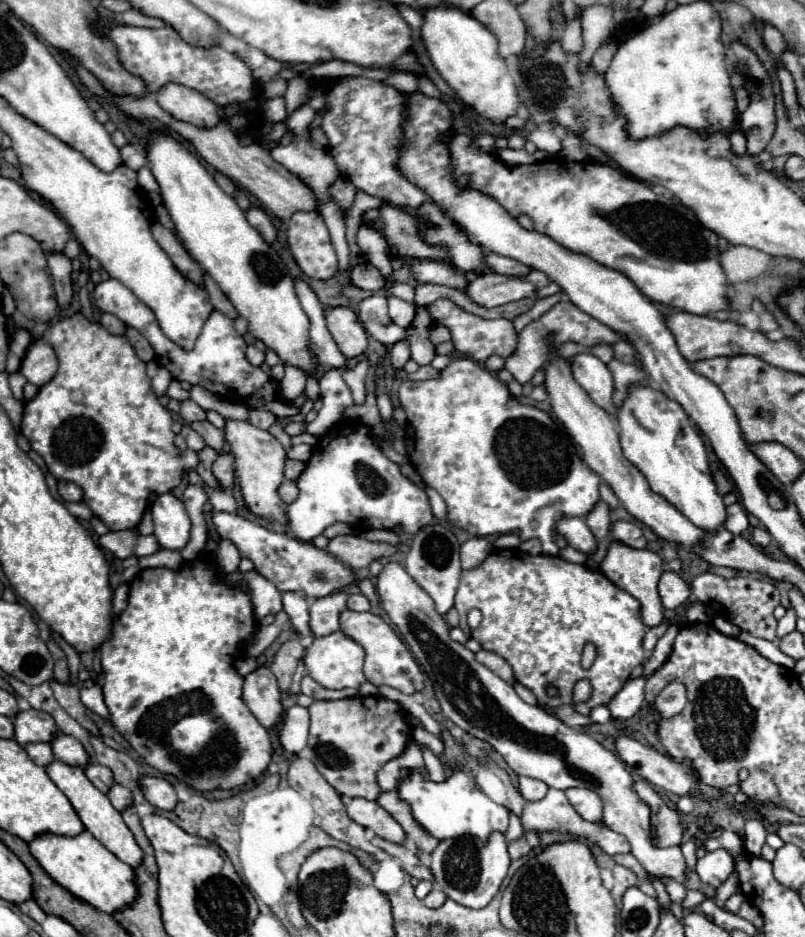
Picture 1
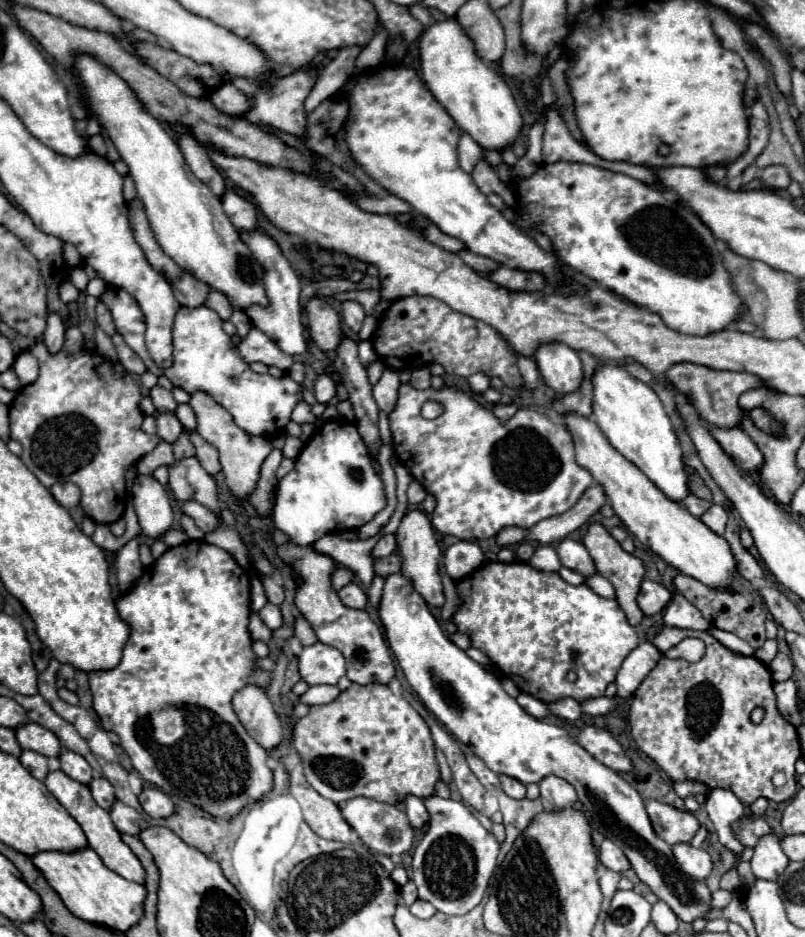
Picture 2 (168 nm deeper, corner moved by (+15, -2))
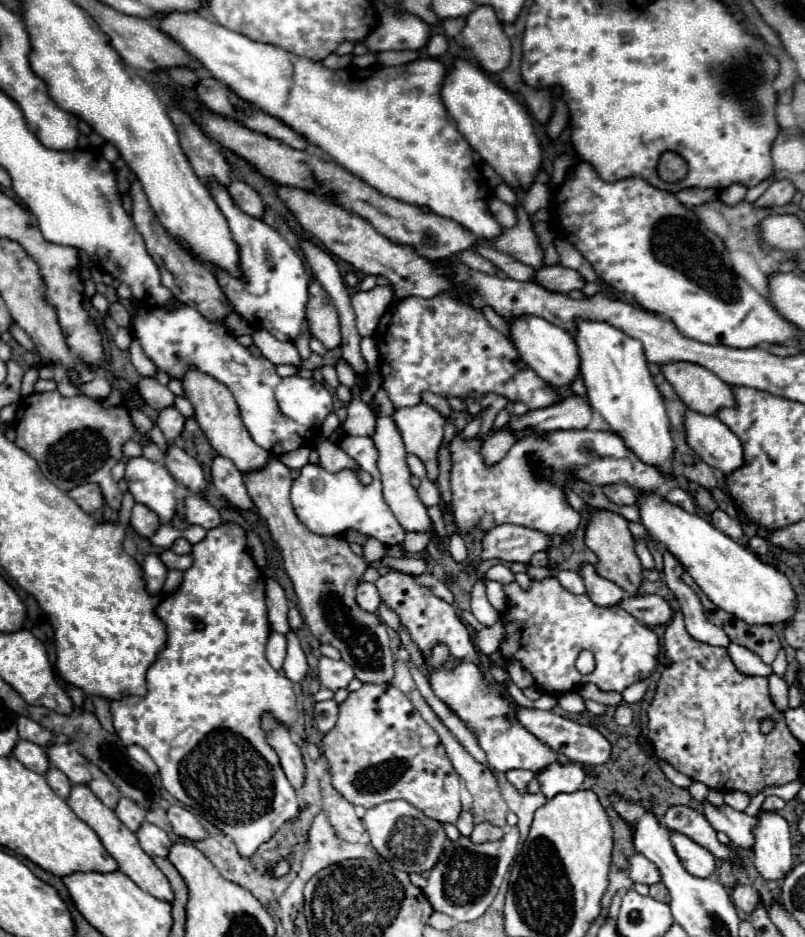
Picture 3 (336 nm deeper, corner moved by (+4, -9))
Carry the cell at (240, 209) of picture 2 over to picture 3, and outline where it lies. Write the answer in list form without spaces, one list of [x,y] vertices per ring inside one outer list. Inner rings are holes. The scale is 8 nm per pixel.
[[[231,181],[229,193],[231,193],[231,197],[235,199],[235,203],[237,203],[245,213],[249,213],[249,215],[253,215],[253,217],[259,217],[259,219],[263,217],[265,205],[263,205],[259,193],[257,193],[253,187],[249,187],[249,185],[243,183],[243,181]]]

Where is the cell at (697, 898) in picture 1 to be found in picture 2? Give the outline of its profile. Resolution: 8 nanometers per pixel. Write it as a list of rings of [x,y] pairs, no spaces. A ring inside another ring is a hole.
[[[716,890],[716,892],[712,892],[712,902],[710,902],[710,908],[714,910],[714,908],[718,908],[718,910],[722,910],[722,908],[726,908],[728,904],[730,904],[730,900],[734,898],[734,894],[732,892],[728,892],[728,890]]]

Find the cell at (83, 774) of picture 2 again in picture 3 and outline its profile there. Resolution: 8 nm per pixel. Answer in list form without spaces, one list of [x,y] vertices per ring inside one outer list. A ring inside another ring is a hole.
[[[107,777],[93,779],[93,781],[89,783],[89,787],[91,787],[91,791],[93,791],[109,809],[115,809],[115,807],[117,807],[117,803],[119,803],[119,799],[121,799],[121,793],[117,791],[117,787],[115,787],[111,781],[107,781]]]

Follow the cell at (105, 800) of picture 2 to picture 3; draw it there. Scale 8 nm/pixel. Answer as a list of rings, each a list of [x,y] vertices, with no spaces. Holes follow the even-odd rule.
[[[121,797],[117,809],[115,809],[117,817],[123,821],[125,827],[129,827],[131,831],[137,831],[143,823],[145,823],[145,811],[139,809],[131,799]]]

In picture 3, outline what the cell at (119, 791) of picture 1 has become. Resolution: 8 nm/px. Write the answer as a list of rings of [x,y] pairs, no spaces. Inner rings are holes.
[[[143,823],[141,829],[137,831],[139,843],[145,849],[145,853],[149,853],[151,857],[167,857],[169,849],[171,849],[171,839],[167,837],[167,833],[151,823]]]

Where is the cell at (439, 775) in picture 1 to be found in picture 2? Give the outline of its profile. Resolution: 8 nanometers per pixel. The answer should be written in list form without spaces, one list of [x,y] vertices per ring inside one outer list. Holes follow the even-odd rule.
[[[430,794],[422,798],[430,812],[430,830],[414,850],[412,880],[418,886],[418,898],[430,902],[444,914],[466,914],[482,902],[488,880],[494,874],[500,844],[472,816],[464,802]]]

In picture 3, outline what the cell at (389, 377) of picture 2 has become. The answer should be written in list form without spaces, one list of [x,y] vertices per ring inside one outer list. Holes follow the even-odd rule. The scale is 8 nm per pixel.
[[[429,405],[403,407],[395,411],[395,423],[401,431],[405,451],[417,455],[427,467],[429,481],[435,481],[437,471],[437,453],[443,443],[443,425],[445,419]]]

